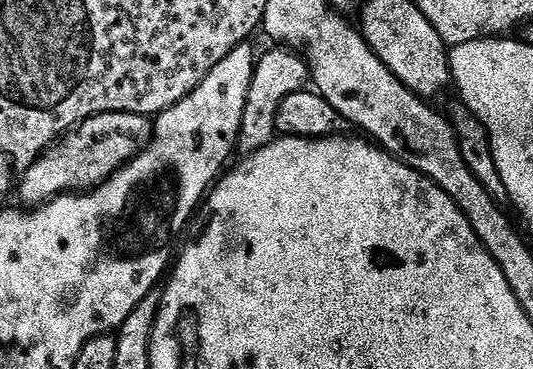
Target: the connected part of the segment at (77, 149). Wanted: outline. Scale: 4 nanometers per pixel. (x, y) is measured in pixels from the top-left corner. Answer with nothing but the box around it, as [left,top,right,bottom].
[16,111,154,209]

